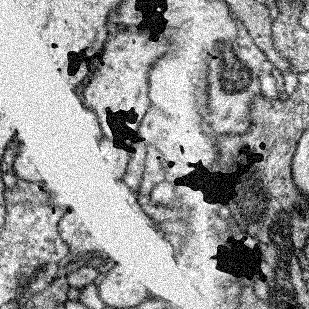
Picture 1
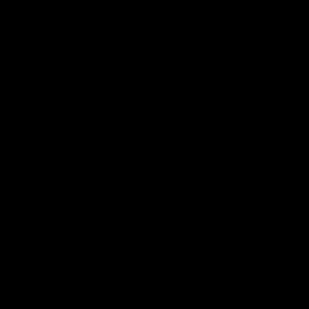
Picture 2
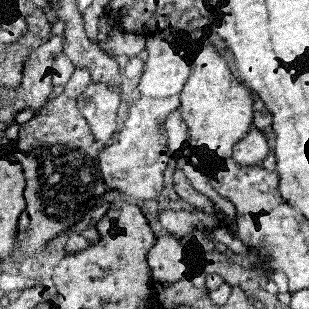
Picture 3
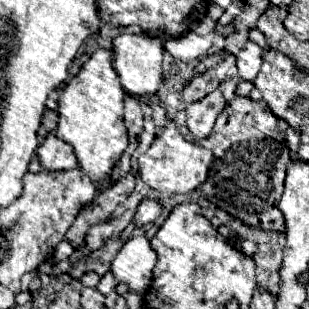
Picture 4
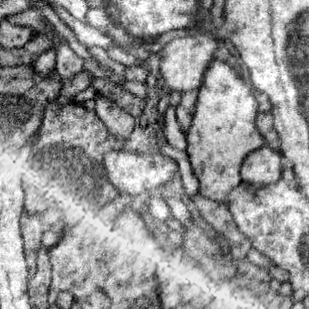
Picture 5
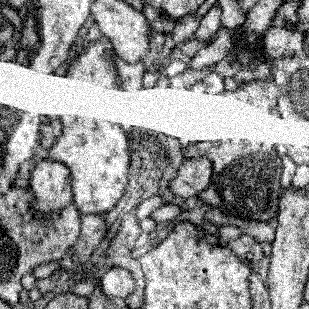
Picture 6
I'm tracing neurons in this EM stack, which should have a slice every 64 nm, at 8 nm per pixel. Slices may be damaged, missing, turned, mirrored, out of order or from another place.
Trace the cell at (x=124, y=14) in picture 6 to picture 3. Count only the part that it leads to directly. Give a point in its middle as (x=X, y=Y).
(x=166, y=72)

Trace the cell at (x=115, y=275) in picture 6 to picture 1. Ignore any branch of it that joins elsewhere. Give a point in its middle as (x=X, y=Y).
(x=121, y=288)

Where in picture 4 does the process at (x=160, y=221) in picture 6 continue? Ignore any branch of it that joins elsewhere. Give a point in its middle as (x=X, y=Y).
(x=148, y=212)

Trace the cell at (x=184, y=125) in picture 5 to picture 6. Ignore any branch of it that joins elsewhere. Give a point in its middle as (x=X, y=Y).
(x=131, y=75)

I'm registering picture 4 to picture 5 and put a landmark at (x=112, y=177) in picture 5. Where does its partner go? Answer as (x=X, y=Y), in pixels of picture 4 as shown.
(x=204, y=171)

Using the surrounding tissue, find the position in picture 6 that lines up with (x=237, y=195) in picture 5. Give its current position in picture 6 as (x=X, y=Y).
(x=78, y=202)

